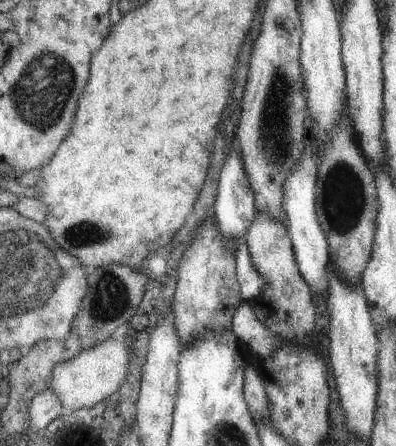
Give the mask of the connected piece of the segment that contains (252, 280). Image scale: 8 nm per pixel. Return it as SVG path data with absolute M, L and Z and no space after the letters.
M239 243L234 252L238 291L243 301L252 302L258 292L266 285L263 277L251 264L246 243Z

